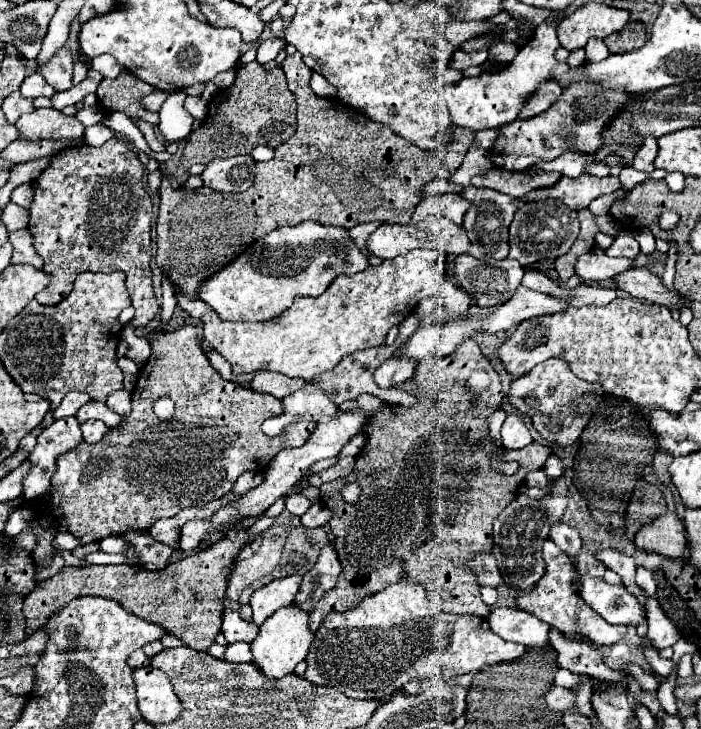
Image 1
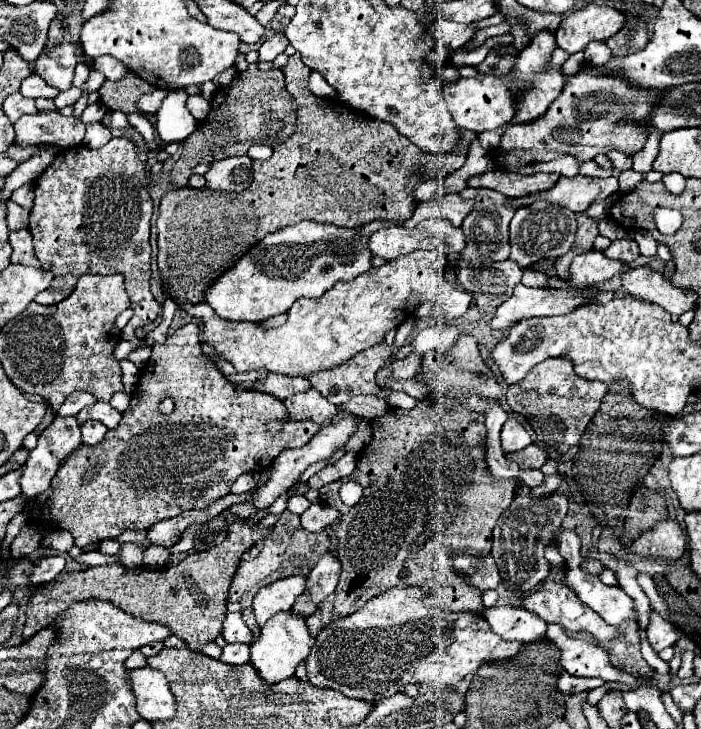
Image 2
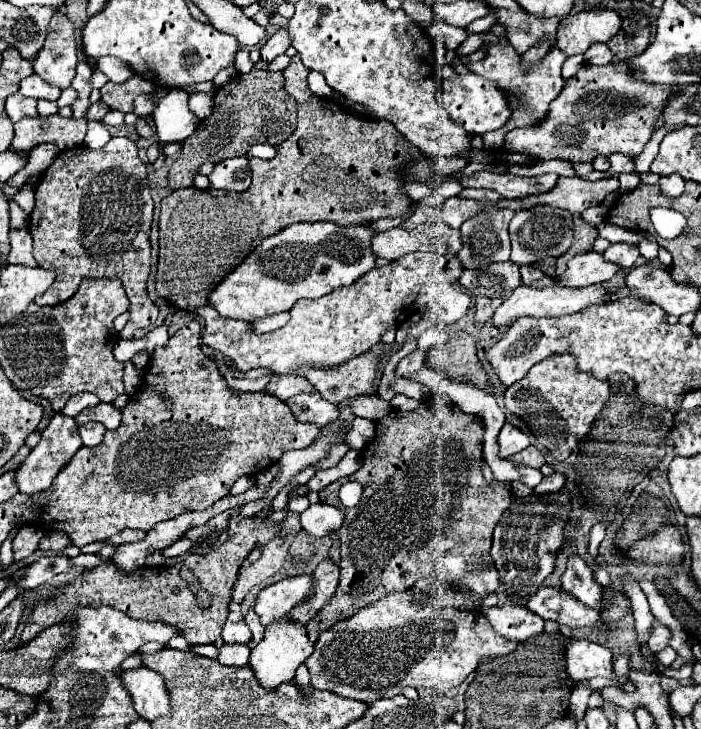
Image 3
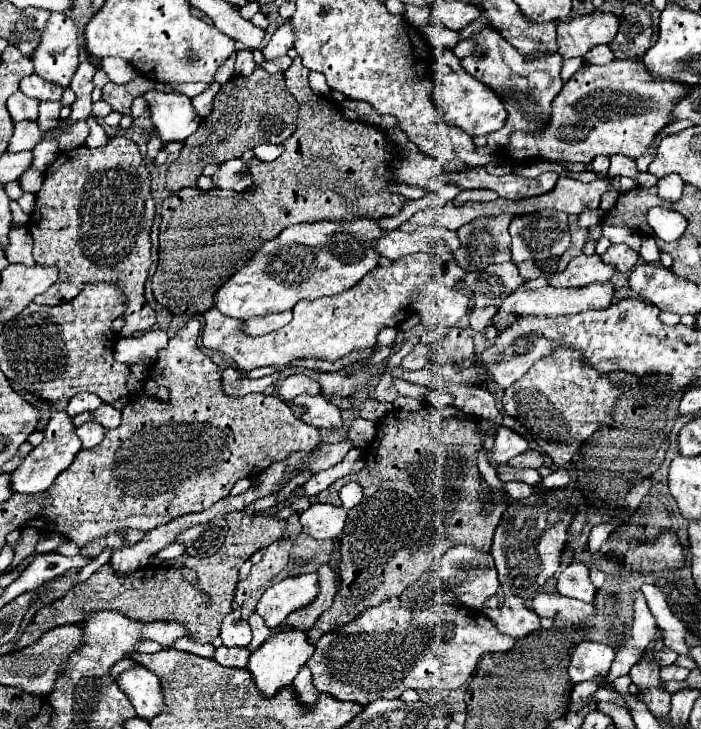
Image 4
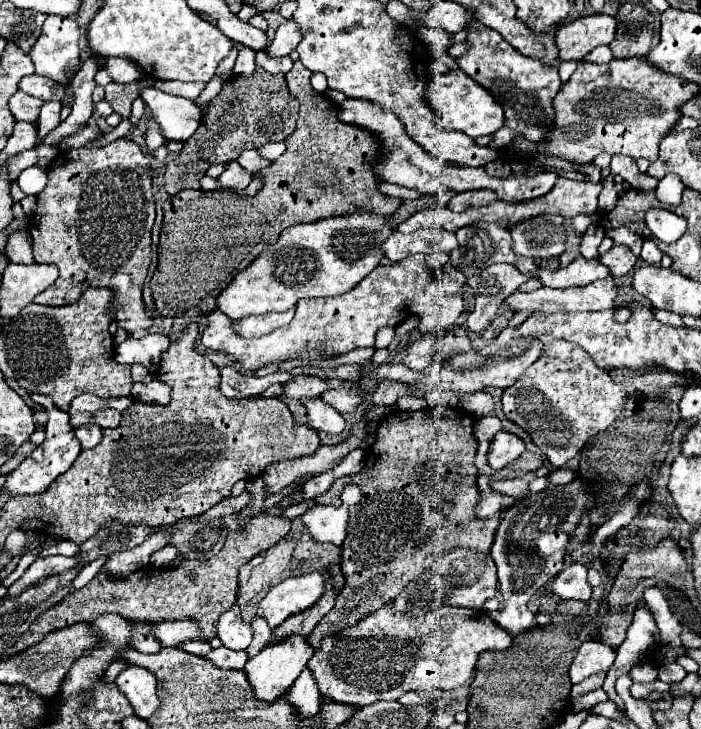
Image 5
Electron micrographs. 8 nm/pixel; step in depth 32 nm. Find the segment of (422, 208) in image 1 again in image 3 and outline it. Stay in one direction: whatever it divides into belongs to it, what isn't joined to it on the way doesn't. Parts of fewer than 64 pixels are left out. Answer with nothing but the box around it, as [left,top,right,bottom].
[402,196,484,230]

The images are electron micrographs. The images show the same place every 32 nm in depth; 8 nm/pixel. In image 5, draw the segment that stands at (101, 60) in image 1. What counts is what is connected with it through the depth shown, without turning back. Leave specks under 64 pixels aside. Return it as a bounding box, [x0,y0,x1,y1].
[104,58,144,84]

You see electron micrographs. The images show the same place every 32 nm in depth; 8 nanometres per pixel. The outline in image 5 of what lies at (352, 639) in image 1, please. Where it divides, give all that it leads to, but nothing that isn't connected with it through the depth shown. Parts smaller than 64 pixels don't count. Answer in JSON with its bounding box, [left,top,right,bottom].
[308,602,512,706]

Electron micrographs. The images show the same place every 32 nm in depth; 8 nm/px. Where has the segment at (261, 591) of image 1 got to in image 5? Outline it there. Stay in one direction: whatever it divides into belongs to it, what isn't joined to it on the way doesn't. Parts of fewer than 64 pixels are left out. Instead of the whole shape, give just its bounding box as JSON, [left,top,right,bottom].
[258,572,324,628]

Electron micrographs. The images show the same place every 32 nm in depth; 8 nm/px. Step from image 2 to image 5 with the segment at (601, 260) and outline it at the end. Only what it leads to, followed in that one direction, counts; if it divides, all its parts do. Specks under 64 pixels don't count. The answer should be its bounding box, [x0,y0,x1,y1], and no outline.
[538,256,612,288]

